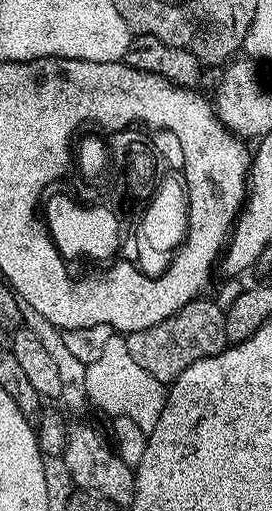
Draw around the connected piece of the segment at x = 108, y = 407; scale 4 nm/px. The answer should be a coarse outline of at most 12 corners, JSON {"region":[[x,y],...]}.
{"region":[[111,334],[87,364],[92,408],[130,417],[148,433],[168,388]]}

